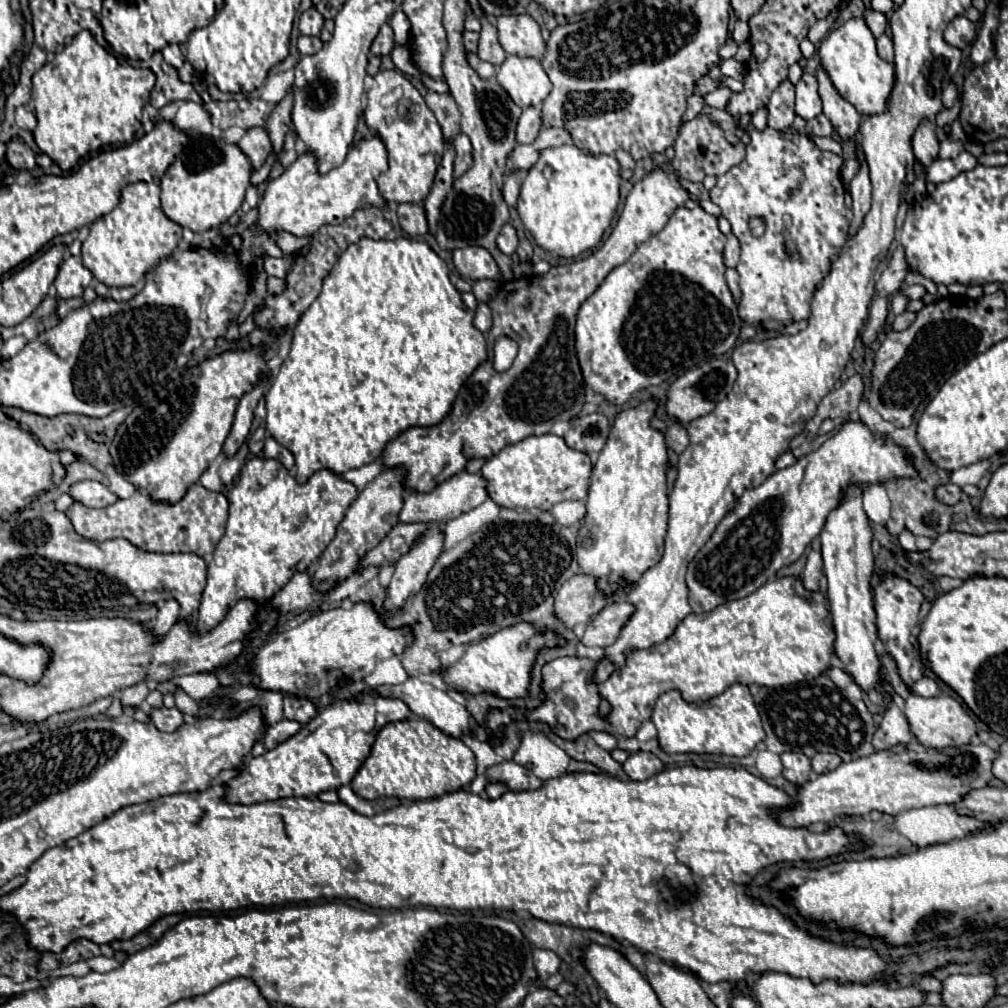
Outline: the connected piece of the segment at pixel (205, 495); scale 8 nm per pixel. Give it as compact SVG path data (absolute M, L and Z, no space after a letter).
M193 484L177 504L153 502L147 494L135 492L131 498L117 500L115 504L99 510L73 502L65 514L69 516L75 532L87 540L105 542L113 538L125 538L145 552L193 552L207 556L213 554L225 532L227 508L227 498L221 492L211 492L201 484Z

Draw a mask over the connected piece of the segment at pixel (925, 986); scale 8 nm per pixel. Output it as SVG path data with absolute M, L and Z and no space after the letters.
M927 976L927 978L919 978L917 980L917 986L923 990L923 992L941 992L943 990L943 984L933 978L933 976Z

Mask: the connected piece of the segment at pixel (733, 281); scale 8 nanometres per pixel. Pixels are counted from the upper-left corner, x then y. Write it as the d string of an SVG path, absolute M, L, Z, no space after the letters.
M727 268L725 278L727 278L727 284L729 284L729 290L735 296L735 302L739 302L739 296L741 294L739 294L739 274L737 274L737 270L735 268Z

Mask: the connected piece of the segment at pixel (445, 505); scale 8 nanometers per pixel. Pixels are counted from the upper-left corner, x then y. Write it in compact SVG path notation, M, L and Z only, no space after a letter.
M459 472L451 476L449 480L441 482L437 488L431 492L415 492L409 490L405 494L405 506L399 514L399 522L423 522L423 524L447 524L449 520L477 508L487 500L487 482L481 474L469 474L469 472Z

